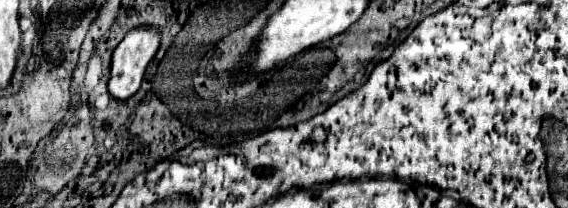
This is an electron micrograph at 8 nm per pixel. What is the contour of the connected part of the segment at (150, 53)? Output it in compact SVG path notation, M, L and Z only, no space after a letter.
M140 27L132 29L114 49L110 61L108 93L116 101L126 101L132 97L144 77L144 71L152 57L156 55L160 37L156 29Z

